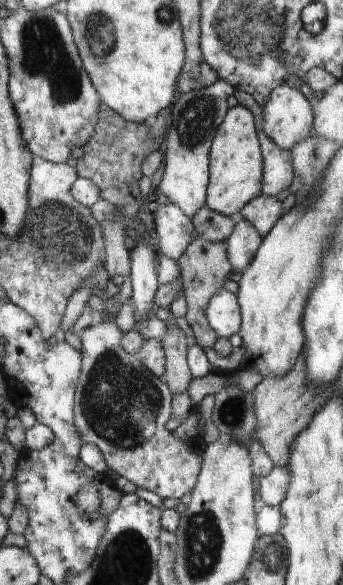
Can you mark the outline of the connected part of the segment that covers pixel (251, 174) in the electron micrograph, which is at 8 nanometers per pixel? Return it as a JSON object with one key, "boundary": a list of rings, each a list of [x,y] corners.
{"boundary":[[[238,104],[226,115],[211,146],[210,184],[205,206],[233,220],[239,219],[239,214],[251,199],[262,194],[264,160],[257,135],[253,114],[247,106]]]}

